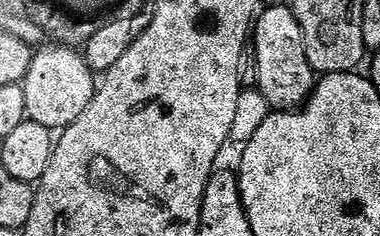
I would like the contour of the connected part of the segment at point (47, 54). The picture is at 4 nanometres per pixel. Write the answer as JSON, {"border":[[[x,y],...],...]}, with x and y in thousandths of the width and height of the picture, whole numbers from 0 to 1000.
{"border":[[[118,195],[89,233],[61,369],[71,415],[68,496],[103,517],[103,534],[168,551],[189,534],[197,500],[208,500],[229,449],[239,449],[239,415],[253,398],[261,356],[229,280],[221,233],[200,199]]]}

